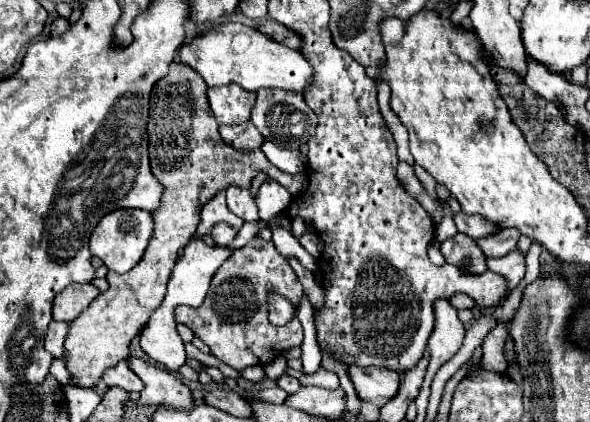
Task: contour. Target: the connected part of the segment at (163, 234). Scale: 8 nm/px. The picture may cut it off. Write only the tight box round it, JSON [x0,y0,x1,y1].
[64,62,274,388]

